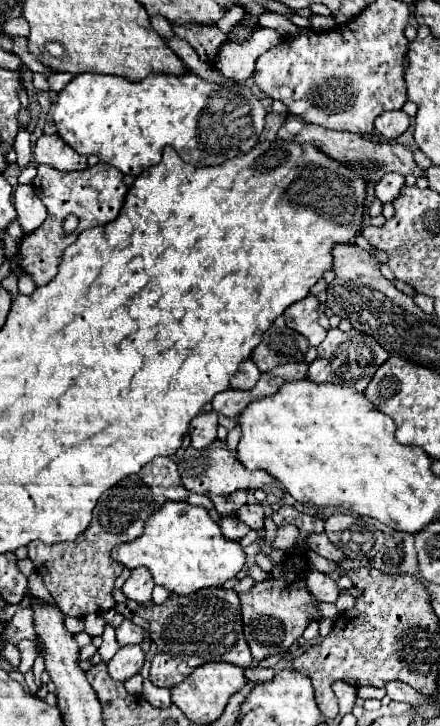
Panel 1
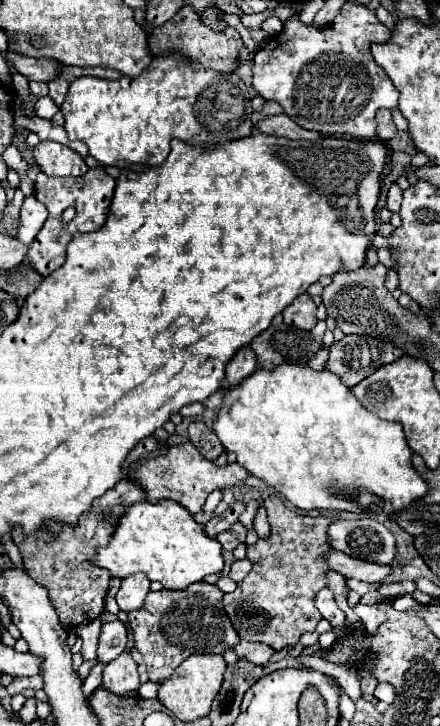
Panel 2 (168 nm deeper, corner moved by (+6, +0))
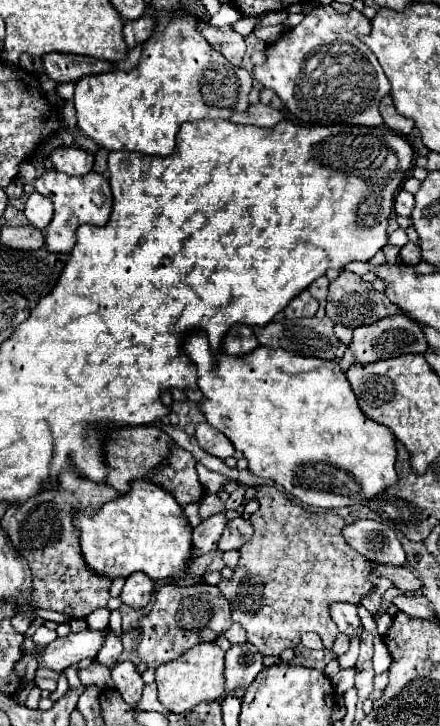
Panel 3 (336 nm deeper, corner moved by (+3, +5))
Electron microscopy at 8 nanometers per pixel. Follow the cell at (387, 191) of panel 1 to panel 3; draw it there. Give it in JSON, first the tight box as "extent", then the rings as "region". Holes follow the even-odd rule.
{"extent":[395,190,415,216],"region":[[[401,190],[401,192],[397,194],[397,198],[395,198],[395,212],[397,212],[399,216],[411,216],[413,206],[415,206],[413,194],[409,194],[409,192]]]}

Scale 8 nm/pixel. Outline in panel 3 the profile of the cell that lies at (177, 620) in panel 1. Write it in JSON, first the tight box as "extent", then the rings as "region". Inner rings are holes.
{"extent":[139,586,231,668],"region":[[[161,586],[151,612],[141,620],[139,658],[147,666],[157,668],[159,664],[179,658],[199,642],[215,642],[215,638],[221,636],[231,624],[231,606],[217,586]]]}

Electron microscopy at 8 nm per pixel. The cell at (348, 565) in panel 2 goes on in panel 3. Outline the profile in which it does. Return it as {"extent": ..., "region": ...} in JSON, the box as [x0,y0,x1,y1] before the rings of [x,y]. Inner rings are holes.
{"extent":[373,564,421,592],"region":[[[375,564],[373,572],[391,578],[393,584],[395,584],[397,588],[405,590],[405,592],[417,592],[417,590],[421,588],[421,580],[419,580],[409,568],[403,568],[403,566],[389,568],[389,566],[379,566],[379,564]]]}

